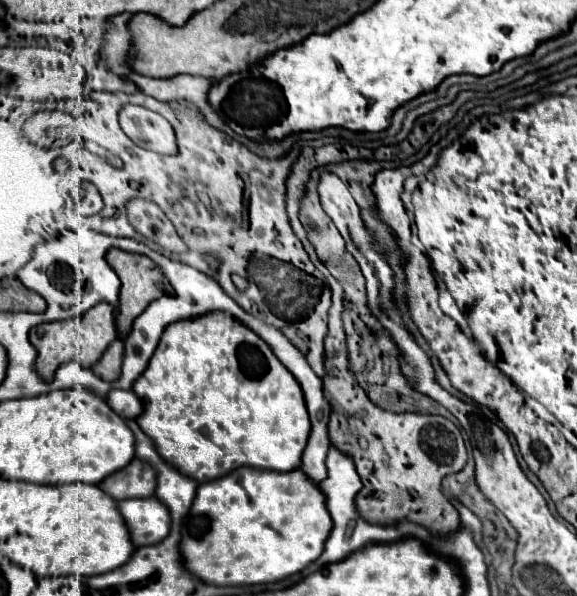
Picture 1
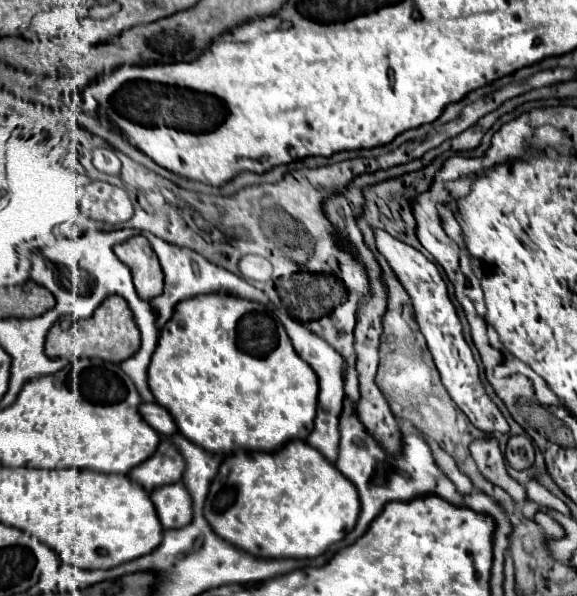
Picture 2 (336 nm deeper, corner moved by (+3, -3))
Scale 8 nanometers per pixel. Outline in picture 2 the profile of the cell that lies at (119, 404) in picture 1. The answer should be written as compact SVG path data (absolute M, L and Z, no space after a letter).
M152 402L152 404L140 404L140 414L144 416L144 420L156 428L156 432L162 432L164 436L172 436L178 428L174 418L170 416L170 412L166 408L162 408L160 404Z

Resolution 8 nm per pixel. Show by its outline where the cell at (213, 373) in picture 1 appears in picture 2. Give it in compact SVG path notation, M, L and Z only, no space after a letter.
M202 294L194 296L188 300L182 300L176 304L172 318L162 326L160 338L156 352L152 356L152 362L148 366L148 386L160 406L164 406L172 418L176 420L178 430L194 444L202 446L208 452L218 452L218 454L234 454L236 450L248 450L248 452L274 452L280 446L284 446L290 440L306 440L308 434L312 432L314 426L314 416L316 416L316 402L318 402L318 376L314 370L296 354L284 326L280 320L268 310L266 304L262 302L252 302L246 298L230 296L230 294Z

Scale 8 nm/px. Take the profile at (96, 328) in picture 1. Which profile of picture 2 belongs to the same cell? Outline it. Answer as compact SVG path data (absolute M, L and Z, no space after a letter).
M108 296L92 314L92 318L64 318L56 320L46 336L46 354L56 356L76 356L76 358L100 358L106 362L120 364L136 354L140 348L140 332L134 322L134 314L128 302L120 296Z

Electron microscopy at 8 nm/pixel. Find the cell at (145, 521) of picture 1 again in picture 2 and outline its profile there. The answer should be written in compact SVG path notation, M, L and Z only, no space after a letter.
M182 482L170 484L166 488L156 488L150 494L150 498L152 498L152 502L158 510L158 518L166 530L168 528L182 528L182 526L190 524L192 496Z

